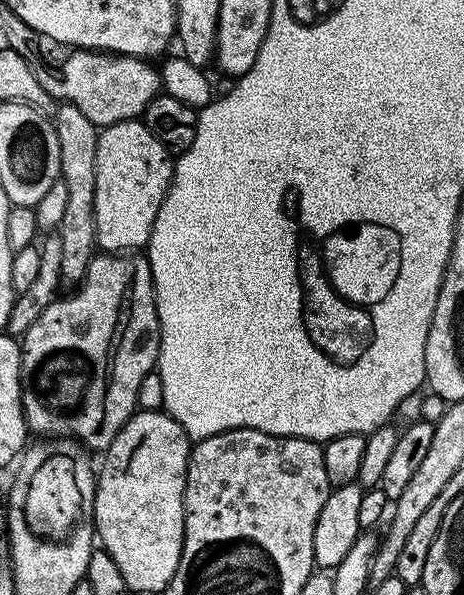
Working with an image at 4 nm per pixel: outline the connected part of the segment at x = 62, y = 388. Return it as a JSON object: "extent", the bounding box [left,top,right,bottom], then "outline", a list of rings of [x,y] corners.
{"extent":[20,252,161,452],"outline":[[[101,252],[93,257],[84,278],[81,279],[74,294],[61,298],[58,302],[49,302],[41,315],[31,324],[31,328],[20,339],[21,343],[21,407],[25,413],[26,427],[38,426],[42,435],[54,438],[72,438],[80,442],[86,451],[104,452],[109,449],[111,440],[121,431],[127,419],[133,417],[138,409],[137,397],[139,384],[143,376],[154,373],[157,356],[161,352],[161,321],[157,315],[157,293],[153,291],[153,273],[148,257],[141,252]]]}

